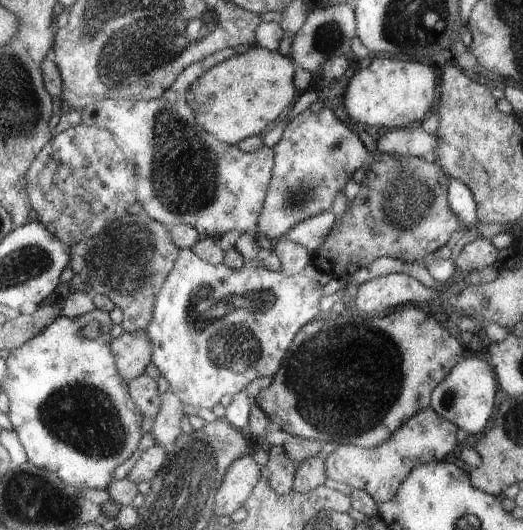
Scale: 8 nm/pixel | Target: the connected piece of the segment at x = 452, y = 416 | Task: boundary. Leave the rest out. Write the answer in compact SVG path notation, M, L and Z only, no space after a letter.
M479 354L467 356L465 360L459 360L449 374L435 386L431 392L429 407L445 420L449 420L457 429L464 431L467 436L480 433L495 403L495 394L499 391L493 368L481 358Z

